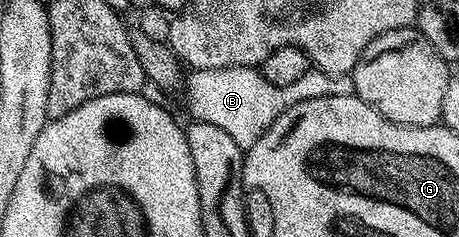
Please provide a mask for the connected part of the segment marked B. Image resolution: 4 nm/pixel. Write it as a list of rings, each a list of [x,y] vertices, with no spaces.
[[[223,67],[222,69],[192,69],[186,75],[188,111],[197,123],[218,125],[242,149],[253,147],[265,131],[286,109],[307,99],[318,97],[346,97],[355,95],[351,74],[327,75],[310,69],[294,85],[270,85],[256,67]]]

